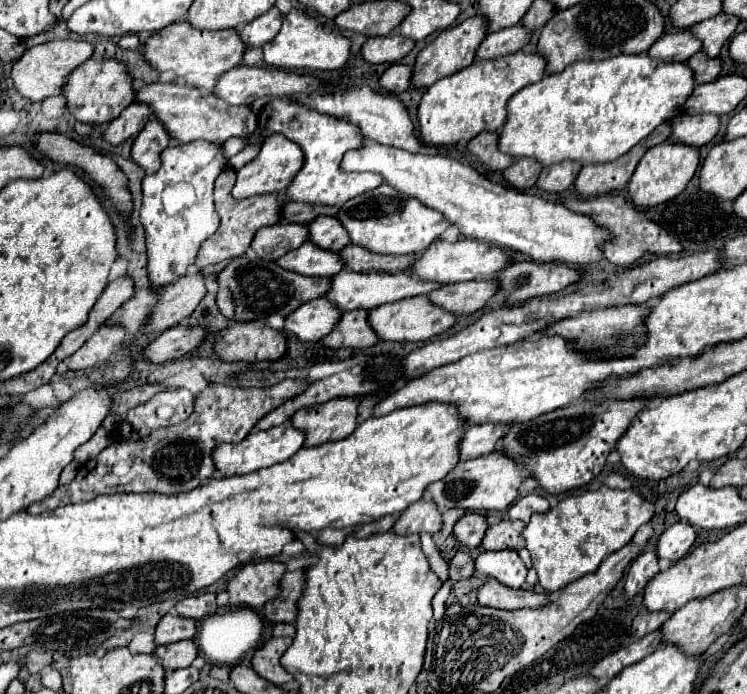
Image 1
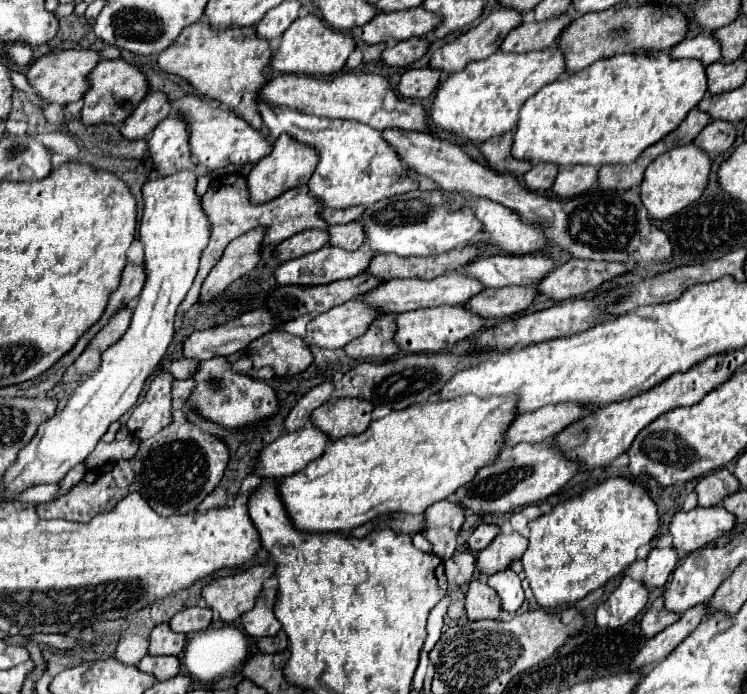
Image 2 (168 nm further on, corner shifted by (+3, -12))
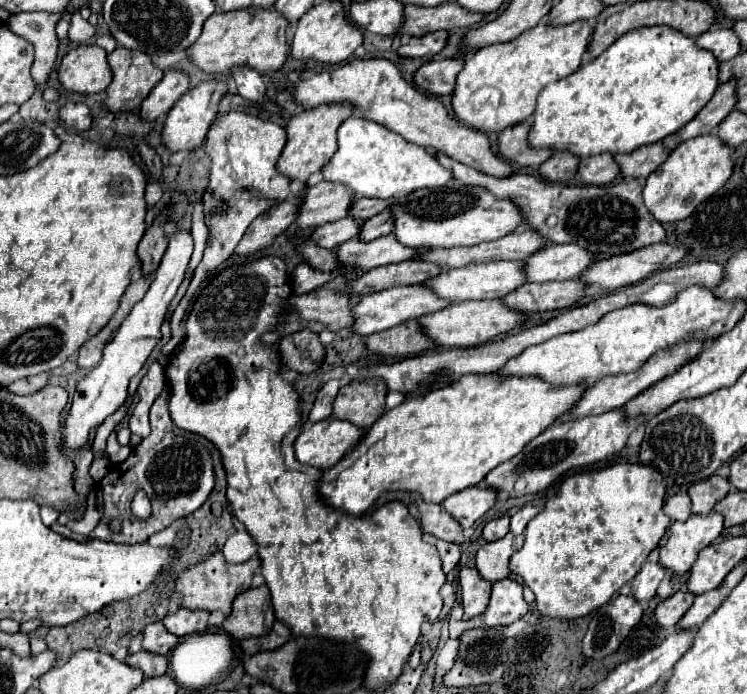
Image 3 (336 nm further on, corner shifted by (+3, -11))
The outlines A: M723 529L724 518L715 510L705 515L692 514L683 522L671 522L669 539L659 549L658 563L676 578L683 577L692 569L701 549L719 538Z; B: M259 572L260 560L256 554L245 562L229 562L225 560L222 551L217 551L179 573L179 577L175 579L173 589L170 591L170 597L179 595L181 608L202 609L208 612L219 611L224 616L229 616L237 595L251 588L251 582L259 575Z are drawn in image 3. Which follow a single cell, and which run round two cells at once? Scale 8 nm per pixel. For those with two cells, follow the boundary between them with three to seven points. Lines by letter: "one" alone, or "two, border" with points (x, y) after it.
A: one
B: one

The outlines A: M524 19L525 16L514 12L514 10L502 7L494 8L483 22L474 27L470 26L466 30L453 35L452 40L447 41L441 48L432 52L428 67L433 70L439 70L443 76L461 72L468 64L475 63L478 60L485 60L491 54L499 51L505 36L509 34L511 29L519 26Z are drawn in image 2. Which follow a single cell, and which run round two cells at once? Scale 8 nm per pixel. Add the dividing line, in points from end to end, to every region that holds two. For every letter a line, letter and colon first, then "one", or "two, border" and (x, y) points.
A: one

